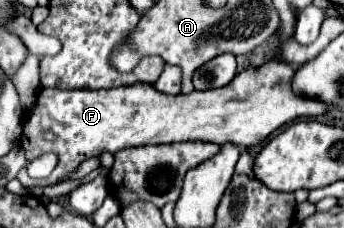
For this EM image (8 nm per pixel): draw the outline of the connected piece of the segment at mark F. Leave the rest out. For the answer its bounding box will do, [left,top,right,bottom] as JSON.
[17,61,327,187]

